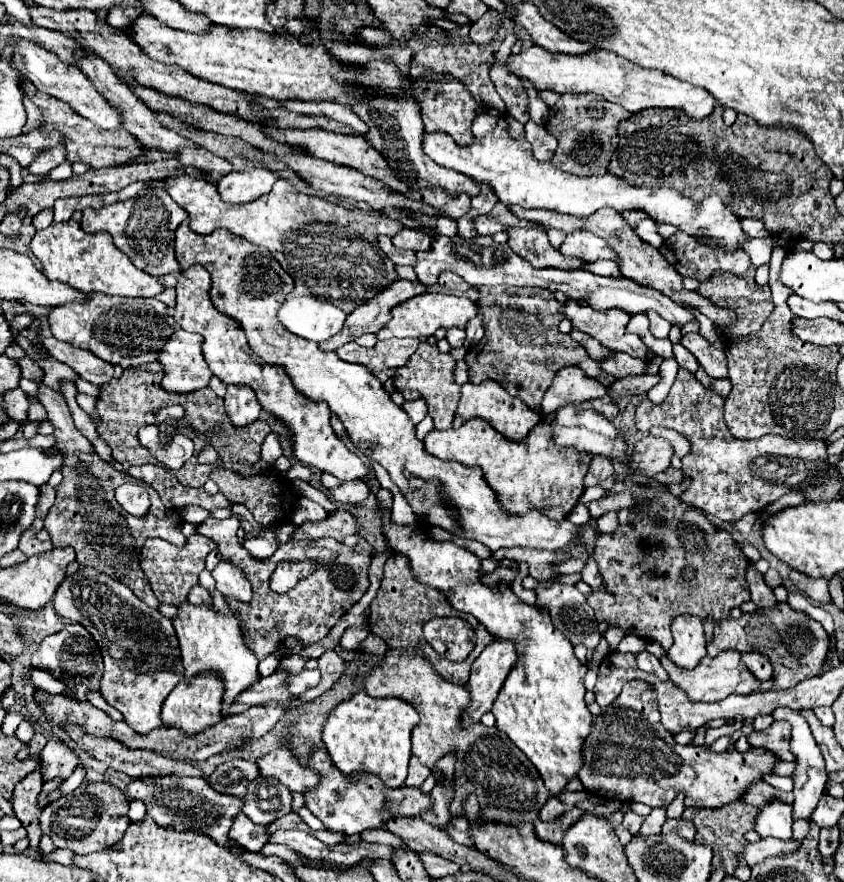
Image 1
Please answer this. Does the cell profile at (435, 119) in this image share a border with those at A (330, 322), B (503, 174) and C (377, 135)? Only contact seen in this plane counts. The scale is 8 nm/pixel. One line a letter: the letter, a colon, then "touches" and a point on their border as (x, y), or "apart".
A: apart
B: touches (454, 139)
C: touches (419, 110)

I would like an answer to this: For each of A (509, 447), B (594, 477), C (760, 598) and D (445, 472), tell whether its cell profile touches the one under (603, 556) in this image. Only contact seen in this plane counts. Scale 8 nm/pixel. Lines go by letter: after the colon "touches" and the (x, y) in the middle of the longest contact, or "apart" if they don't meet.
A: apart
B: apart
C: touches (747, 581)
D: touches (595, 546)

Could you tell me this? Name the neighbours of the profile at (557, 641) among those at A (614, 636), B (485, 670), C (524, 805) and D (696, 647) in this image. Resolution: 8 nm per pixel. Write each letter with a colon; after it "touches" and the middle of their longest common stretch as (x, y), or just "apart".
A: apart
B: touches (510, 670)
C: touches (526, 757)
D: apart

